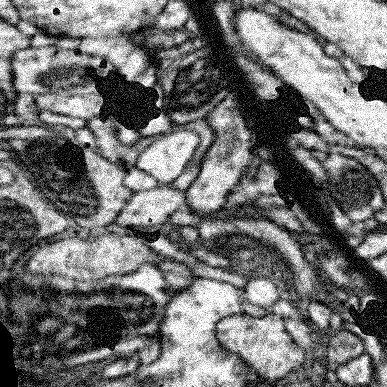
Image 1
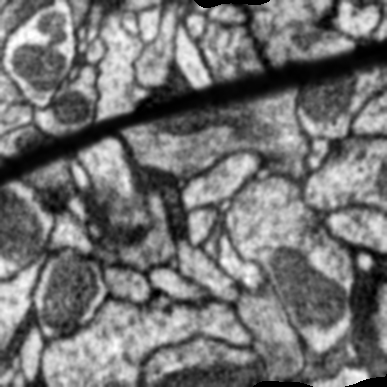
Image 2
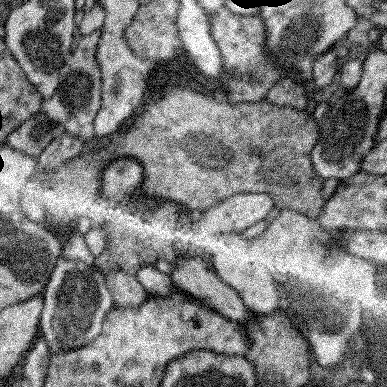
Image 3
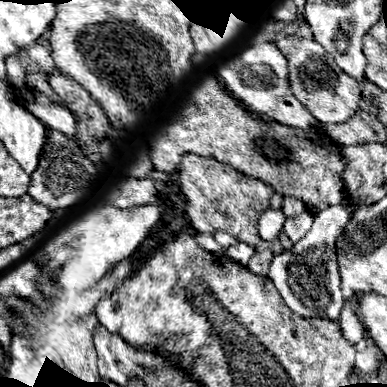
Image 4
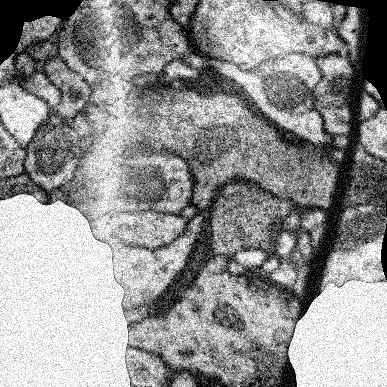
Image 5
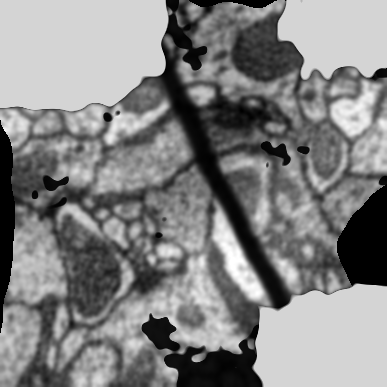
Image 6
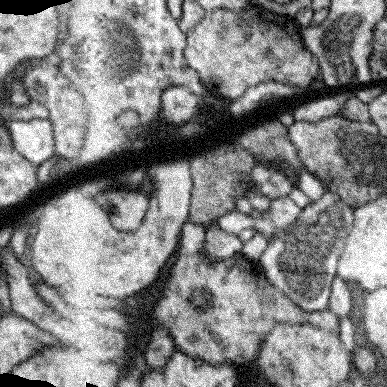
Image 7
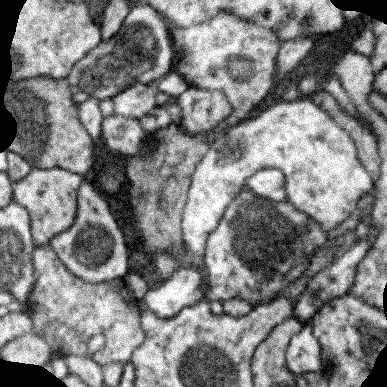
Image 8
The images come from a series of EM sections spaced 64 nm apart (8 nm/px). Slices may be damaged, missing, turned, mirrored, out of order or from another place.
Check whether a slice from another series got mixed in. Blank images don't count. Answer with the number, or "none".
1

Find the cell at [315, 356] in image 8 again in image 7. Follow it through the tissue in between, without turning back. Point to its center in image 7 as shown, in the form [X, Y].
[33, 140]

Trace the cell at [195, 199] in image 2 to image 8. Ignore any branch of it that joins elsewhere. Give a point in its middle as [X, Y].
[259, 246]

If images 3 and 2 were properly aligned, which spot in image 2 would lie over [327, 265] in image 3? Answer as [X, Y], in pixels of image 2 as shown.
[312, 244]

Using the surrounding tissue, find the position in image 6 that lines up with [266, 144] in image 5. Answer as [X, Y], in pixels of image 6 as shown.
[167, 141]

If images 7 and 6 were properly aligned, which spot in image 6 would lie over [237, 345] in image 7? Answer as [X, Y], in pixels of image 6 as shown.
[151, 353]

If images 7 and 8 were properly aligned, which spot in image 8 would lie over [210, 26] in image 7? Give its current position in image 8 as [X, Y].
[104, 352]

